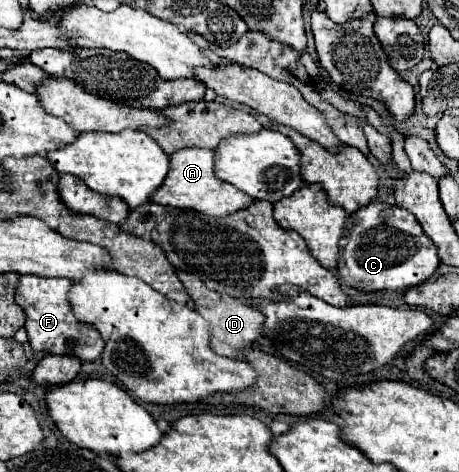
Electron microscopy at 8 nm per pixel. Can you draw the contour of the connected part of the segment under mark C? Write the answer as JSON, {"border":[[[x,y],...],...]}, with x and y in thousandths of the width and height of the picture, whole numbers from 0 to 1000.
{"border":[[[806,428],[776,462],[758,462],[758,487],[749,487],[749,521],[741,538],[741,597],[780,614],[876,614],[911,606],[937,593],[954,564],[954,525],[924,496],[915,470],[871,436],[837,428]]]}

